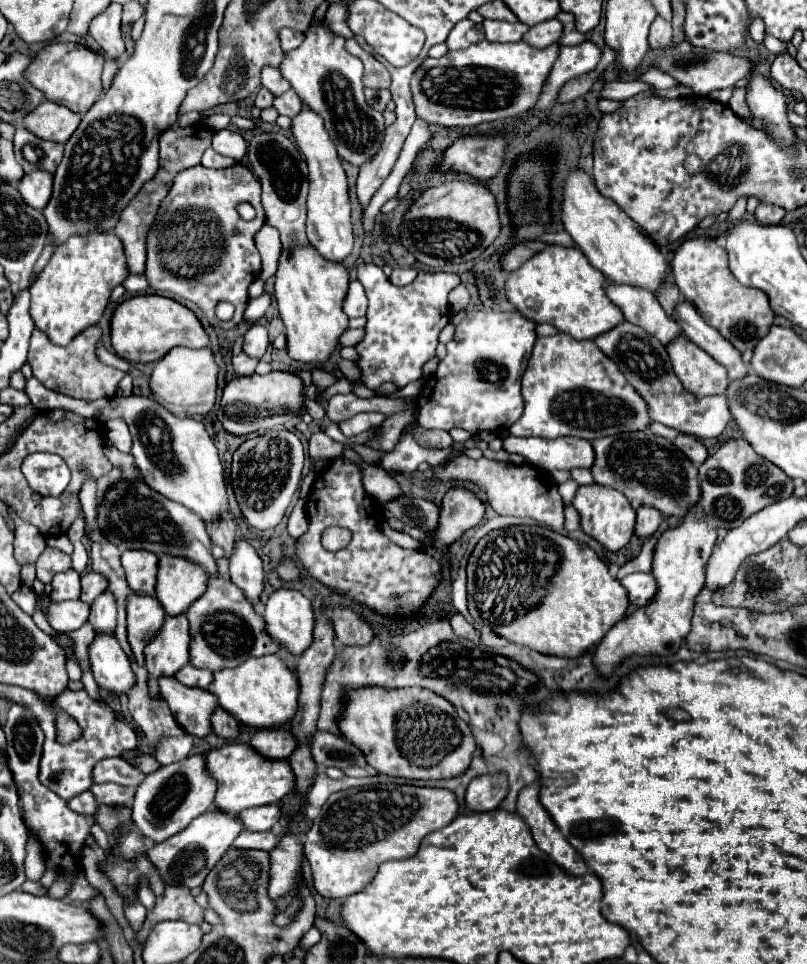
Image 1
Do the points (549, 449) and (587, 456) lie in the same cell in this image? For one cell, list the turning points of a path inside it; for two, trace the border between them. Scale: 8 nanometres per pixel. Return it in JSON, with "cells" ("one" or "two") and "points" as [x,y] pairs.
{"cells":"one","points":[[569,455]]}

